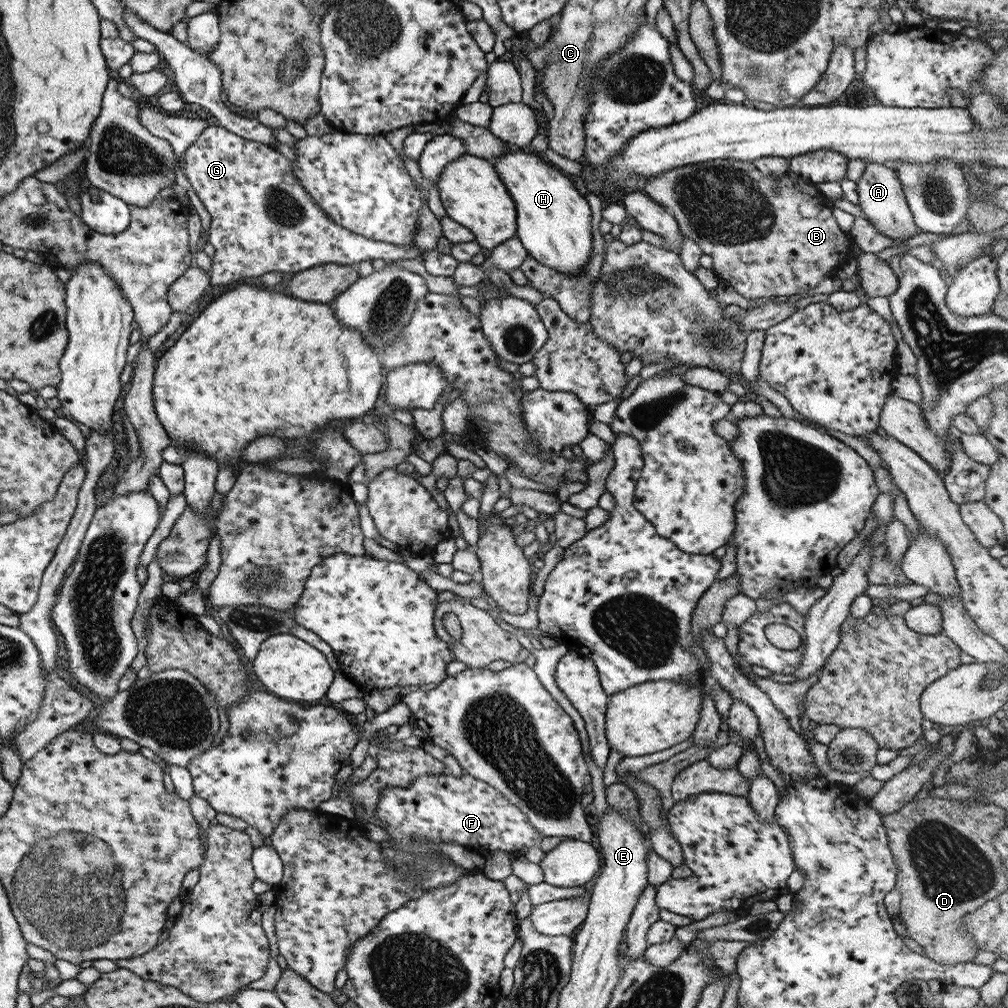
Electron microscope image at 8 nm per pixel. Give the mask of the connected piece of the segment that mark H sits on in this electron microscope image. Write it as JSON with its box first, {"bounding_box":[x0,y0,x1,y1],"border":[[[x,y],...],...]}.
{"bounding_box":[491,145,593,278],"border":[[[509,145],[509,150],[500,157],[491,161],[499,181],[503,183],[511,200],[515,203],[516,210],[516,238],[523,246],[526,253],[539,264],[553,268],[567,278],[573,278],[582,274],[587,259],[593,246],[593,233],[591,233],[590,220],[591,208],[586,198],[579,195],[573,184],[565,176],[562,176],[555,168],[551,168],[547,162],[543,162],[539,154],[529,149]]]}

